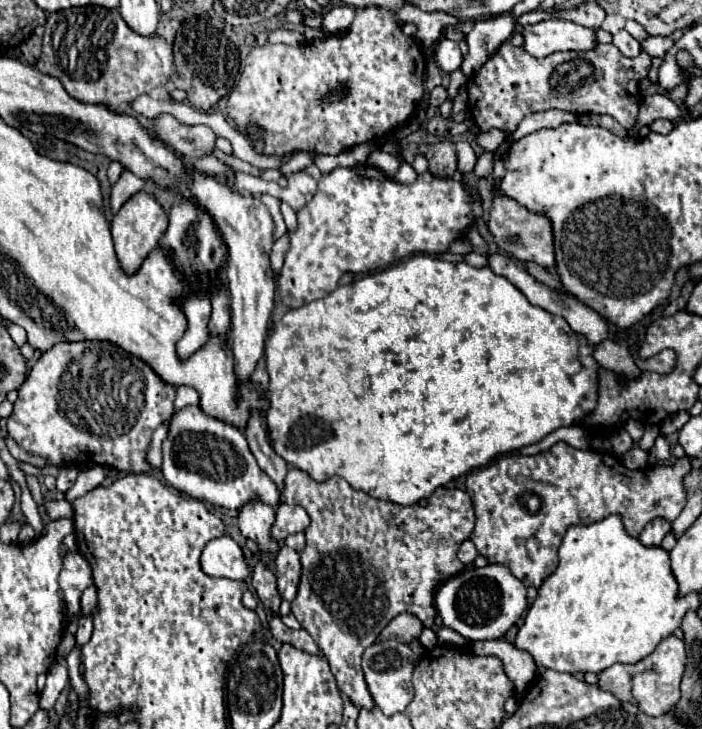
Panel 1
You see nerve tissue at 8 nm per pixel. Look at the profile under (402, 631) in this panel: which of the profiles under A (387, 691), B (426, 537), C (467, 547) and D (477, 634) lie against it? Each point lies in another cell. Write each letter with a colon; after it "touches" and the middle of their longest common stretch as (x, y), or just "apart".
A: touches (394, 639)
B: touches (399, 614)
C: apart
D: apart

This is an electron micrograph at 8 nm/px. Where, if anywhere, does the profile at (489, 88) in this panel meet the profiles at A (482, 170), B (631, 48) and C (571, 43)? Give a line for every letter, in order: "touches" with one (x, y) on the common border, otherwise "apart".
A: apart
B: touches (625, 54)
C: touches (556, 51)

